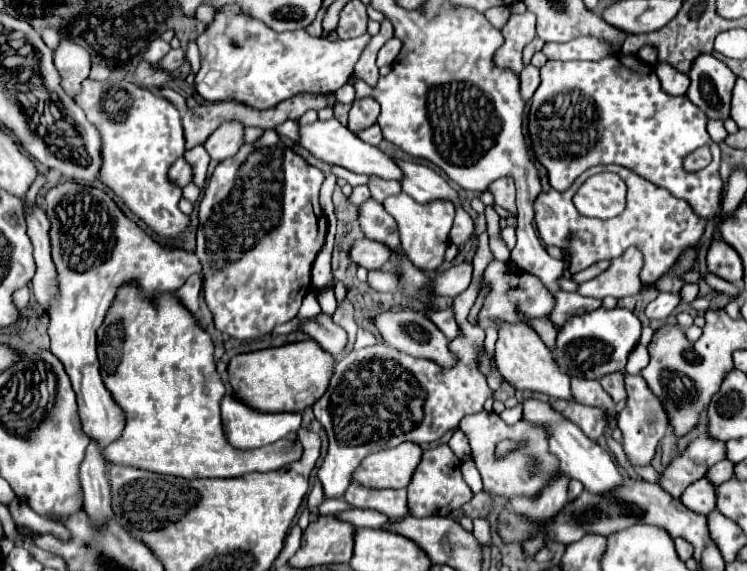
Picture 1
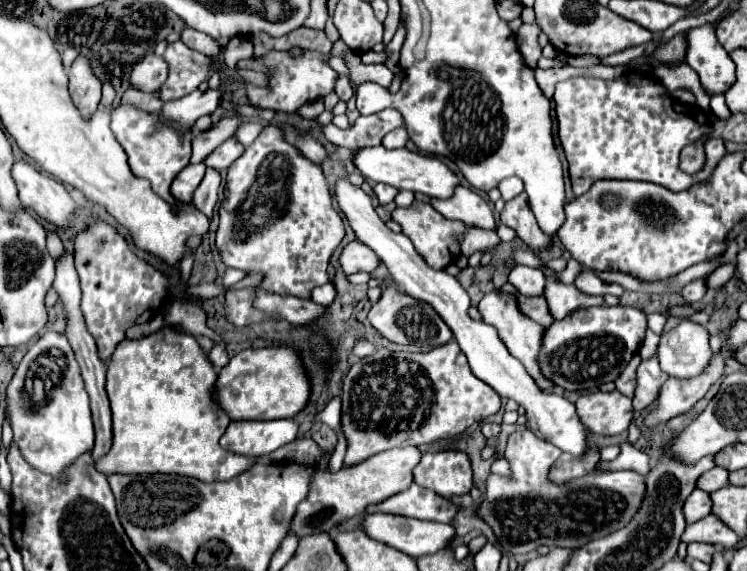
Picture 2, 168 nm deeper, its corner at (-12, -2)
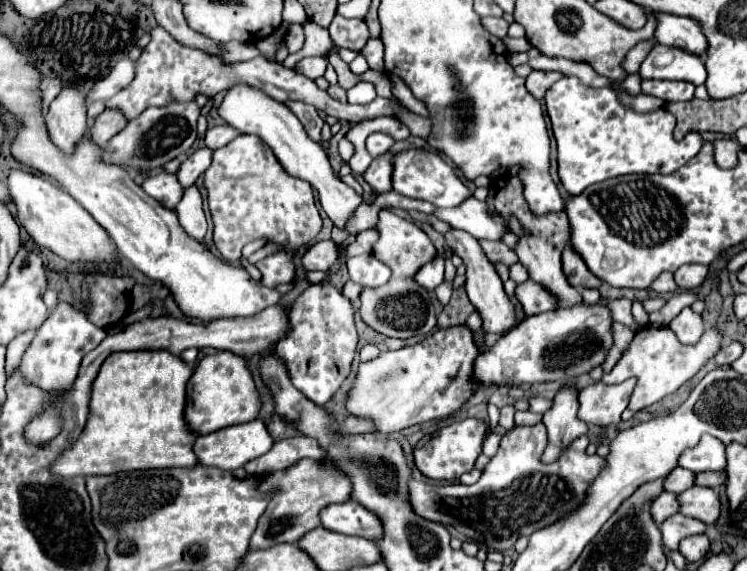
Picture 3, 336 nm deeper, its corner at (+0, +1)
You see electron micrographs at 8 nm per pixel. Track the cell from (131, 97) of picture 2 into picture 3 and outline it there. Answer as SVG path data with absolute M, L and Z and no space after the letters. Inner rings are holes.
M104 110L94 126L90 128L90 138L98 146L104 146L112 136L116 136L126 126L126 118L118 110Z

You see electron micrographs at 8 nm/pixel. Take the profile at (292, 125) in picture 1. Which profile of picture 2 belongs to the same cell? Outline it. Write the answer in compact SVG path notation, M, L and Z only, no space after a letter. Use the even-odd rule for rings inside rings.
M384 109L374 115L358 117L356 123L344 131L332 123L324 125L322 133L330 143L334 143L338 147L360 149L360 147L380 145L380 141L386 133L390 133L392 129L402 127L402 125L404 125L402 115L396 109Z

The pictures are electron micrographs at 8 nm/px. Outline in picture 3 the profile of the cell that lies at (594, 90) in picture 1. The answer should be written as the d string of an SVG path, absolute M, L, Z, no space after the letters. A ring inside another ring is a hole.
M576 76L560 78L544 96L546 112L552 122L552 132L558 144L558 174L562 186L568 194L578 196L584 188L604 182L608 178L616 178L622 174L670 174L684 166L700 148L682 146L672 138L672 130L676 126L676 118L668 110L656 110L650 114L638 114L624 108L618 102L618 96L612 88L586 88L580 84Z

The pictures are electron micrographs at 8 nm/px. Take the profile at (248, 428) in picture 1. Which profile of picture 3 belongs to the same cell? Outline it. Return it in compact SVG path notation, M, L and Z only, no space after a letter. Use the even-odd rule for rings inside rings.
M252 420L252 422L246 422L246 424L236 424L236 426L216 430L216 432L206 434L206 436L198 436L194 440L194 454L196 454L196 460L198 460L200 466L234 472L234 470L242 468L246 462L266 454L272 448L272 444L274 444L274 440L270 438L264 422Z

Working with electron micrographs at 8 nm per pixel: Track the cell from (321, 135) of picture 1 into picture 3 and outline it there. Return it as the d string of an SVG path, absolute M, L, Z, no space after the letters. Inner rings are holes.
M412 148L406 152L400 152L394 158L394 174L392 174L394 190L408 198L422 198L432 202L438 208L454 208L466 200L472 192L466 188L466 184L456 176L452 166L448 166L436 152Z

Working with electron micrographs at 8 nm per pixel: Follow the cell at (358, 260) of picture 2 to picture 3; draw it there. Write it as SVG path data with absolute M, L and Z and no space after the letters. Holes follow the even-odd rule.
M320 240L306 248L302 256L304 270L328 270L338 262L338 250L332 240Z

